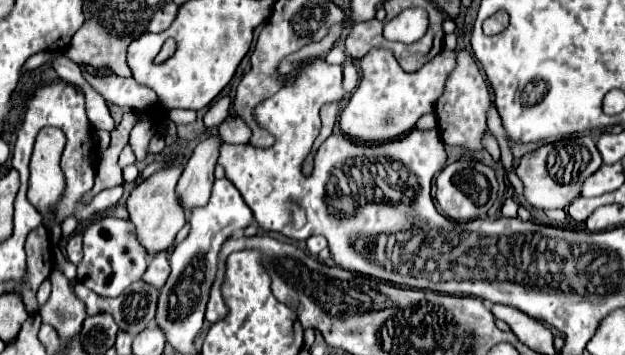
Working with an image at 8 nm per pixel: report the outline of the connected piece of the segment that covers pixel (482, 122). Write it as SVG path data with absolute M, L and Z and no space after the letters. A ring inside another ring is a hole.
M465 49L459 51L457 53L457 67L449 75L449 81L445 85L445 93L441 95L441 99L437 101L437 107L435 107L435 115L439 121L439 131L441 131L443 143L453 145L453 147L465 147L469 151L479 151L483 147L481 137L487 131L489 105L491 105L489 87L479 71L475 59Z

